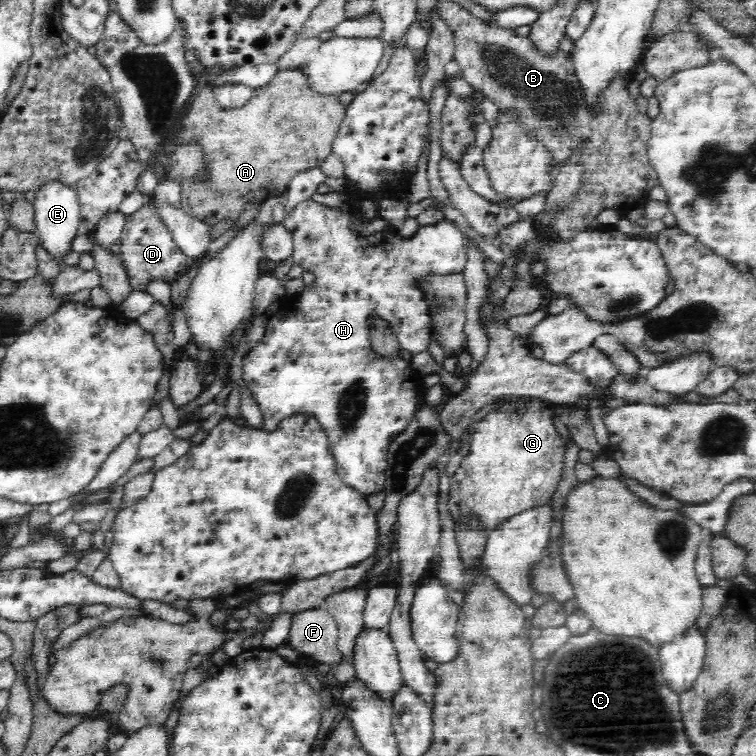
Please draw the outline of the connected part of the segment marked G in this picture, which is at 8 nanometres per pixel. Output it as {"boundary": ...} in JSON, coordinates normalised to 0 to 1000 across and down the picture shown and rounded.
{"boundary":[[[698,525],[696,530],[680,526],[680,529],[667,532],[664,537],[653,540],[631,558],[622,597],[594,635],[591,672],[601,690],[606,687],[614,689],[630,681],[640,689],[643,700],[649,702],[672,684],[680,683],[693,673],[704,672],[706,668],[728,663],[743,635],[746,595],[749,595],[750,587],[750,583],[733,566],[729,540],[730,533],[709,525]]]}

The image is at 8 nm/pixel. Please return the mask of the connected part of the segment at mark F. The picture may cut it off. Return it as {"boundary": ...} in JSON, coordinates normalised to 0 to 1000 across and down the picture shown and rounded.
{"boundary":[[[433,804],[389,812],[377,852],[394,865],[415,870],[419,880],[435,878],[444,886],[454,866],[446,857],[446,823]]]}

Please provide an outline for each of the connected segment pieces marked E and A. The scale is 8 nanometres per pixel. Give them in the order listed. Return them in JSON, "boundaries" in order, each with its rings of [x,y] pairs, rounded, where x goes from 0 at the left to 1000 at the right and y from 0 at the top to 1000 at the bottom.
{"boundaries":[[[[63,238],[48,251],[44,274],[48,308],[53,312],[52,325],[79,348],[81,339],[95,328],[95,320],[103,312],[102,304],[107,275],[102,254],[79,238]]],[[[373,91],[354,107],[354,111],[335,118],[328,138],[310,146],[294,146],[278,115],[267,116],[246,140],[243,156],[238,156],[238,169],[233,180],[217,190],[213,202],[228,202],[235,193],[246,190],[255,180],[265,181],[276,218],[276,238],[270,242],[247,239],[239,243],[241,278],[250,287],[262,288],[278,300],[306,290],[315,291],[323,270],[328,265],[352,267],[364,259],[378,257],[381,243],[394,231],[415,221],[426,221],[431,206],[440,198],[450,164],[455,159],[458,140],[446,128],[423,127],[406,115],[398,93]]]]}

